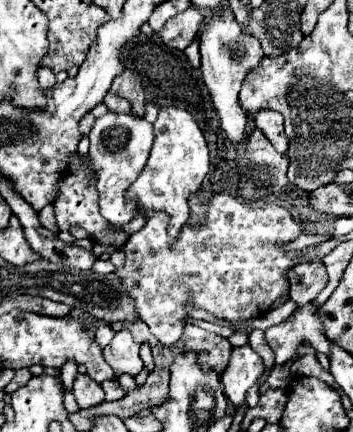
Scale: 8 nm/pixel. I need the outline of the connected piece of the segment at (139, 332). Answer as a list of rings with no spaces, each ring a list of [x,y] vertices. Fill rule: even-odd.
[[[116,322],[116,324],[114,324],[114,332],[122,330],[122,328],[126,328],[128,332],[134,332],[134,340],[136,340],[138,344],[142,344],[142,342],[146,342],[146,344],[150,344],[150,346],[156,346],[156,344],[158,344],[158,340],[152,336],[152,332],[148,330],[148,326],[146,326],[144,322],[136,322],[136,324]]]

